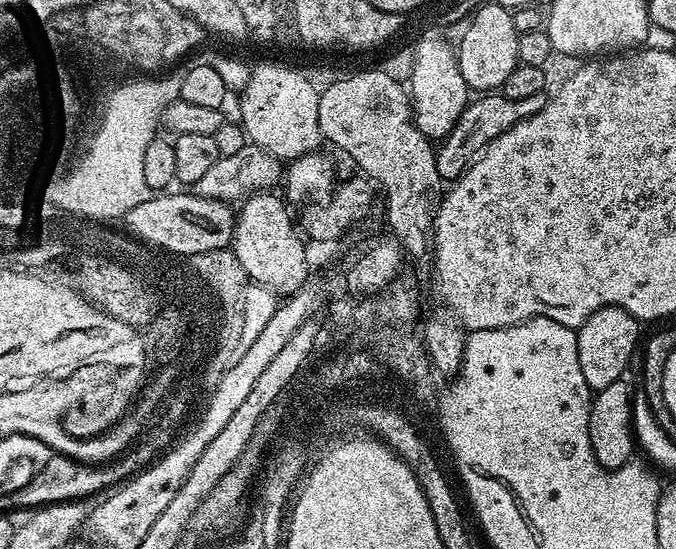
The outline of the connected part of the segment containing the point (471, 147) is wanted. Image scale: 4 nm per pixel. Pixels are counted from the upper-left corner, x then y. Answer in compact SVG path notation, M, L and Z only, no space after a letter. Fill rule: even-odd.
M544 92L530 94L527 98L506 98L502 94L480 94L469 99L468 105L462 110L454 130L445 136L439 147L436 148L438 174L445 182L454 182L464 173L472 161L487 148L494 138L506 134L518 122L538 114L542 106L546 106L548 96Z

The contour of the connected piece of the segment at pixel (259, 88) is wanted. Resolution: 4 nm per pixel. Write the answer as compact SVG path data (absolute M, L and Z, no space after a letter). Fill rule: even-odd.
M278 64L254 66L239 99L241 128L245 137L261 151L291 162L321 147L324 139L318 126L320 92L300 71Z

